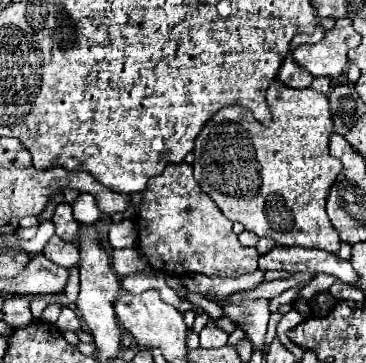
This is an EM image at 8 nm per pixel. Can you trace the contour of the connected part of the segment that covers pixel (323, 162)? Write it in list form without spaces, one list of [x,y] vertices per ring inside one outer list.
[[[274,78],[268,86],[268,102],[272,112],[270,128],[260,124],[244,106],[226,106],[206,122],[194,142],[194,178],[198,180],[202,192],[218,204],[222,214],[232,222],[244,224],[246,230],[252,230],[258,236],[268,236],[280,246],[304,246],[338,252],[340,238],[326,214],[326,196],[342,170],[342,162],[328,150],[328,138],[332,134],[328,98],[314,88],[292,90]]]

